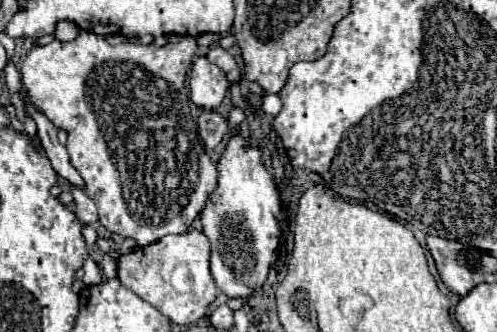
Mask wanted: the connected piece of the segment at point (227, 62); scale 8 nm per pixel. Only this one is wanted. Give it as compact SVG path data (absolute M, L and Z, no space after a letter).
M210 45L210 49L208 49L206 57L208 57L208 59L214 63L214 65L218 65L218 67L220 67L220 69L222 69L222 71L228 75L230 83L240 81L240 77L242 77L240 67L236 65L234 57L232 57L228 51L224 51L220 45Z

